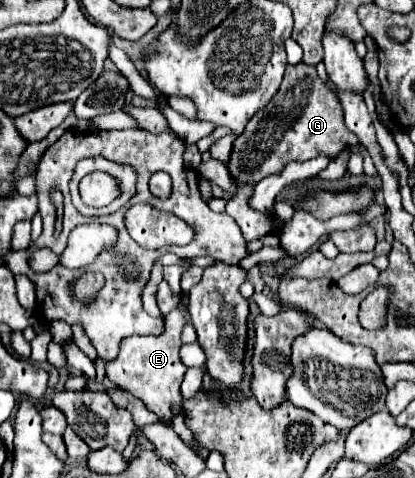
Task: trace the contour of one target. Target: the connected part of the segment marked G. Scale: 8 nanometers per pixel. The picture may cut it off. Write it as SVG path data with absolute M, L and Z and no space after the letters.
M300 61L296 65L286 65L284 81L278 93L250 119L244 133L236 137L228 169L240 183L256 185L260 179L280 173L290 161L308 161L316 155L334 157L346 145L356 143L356 135L344 125L338 95L318 77L316 67Z

